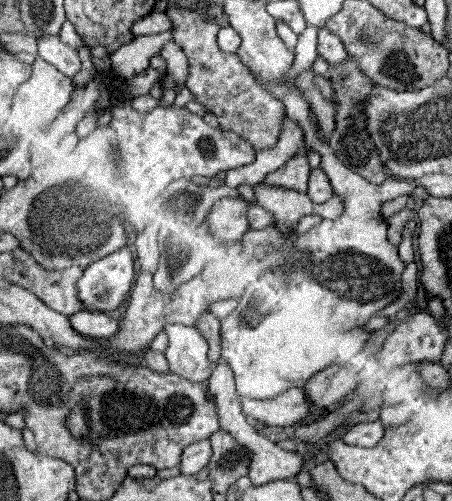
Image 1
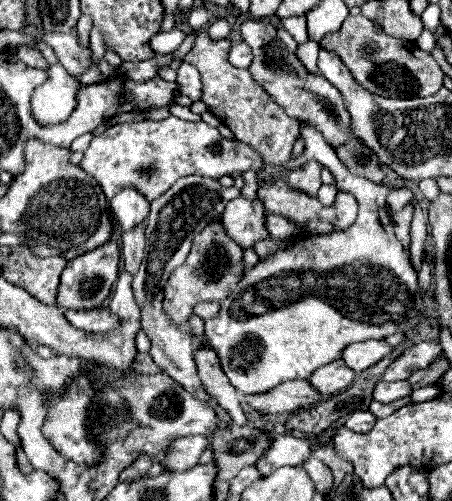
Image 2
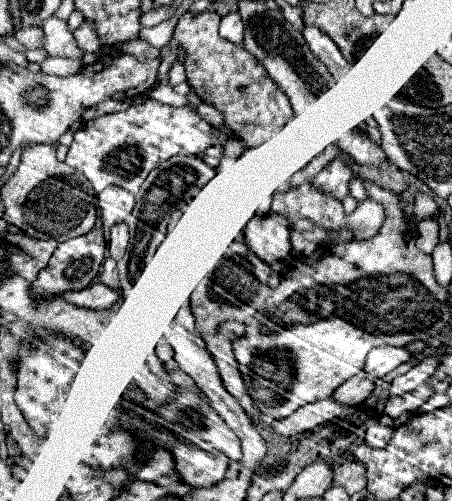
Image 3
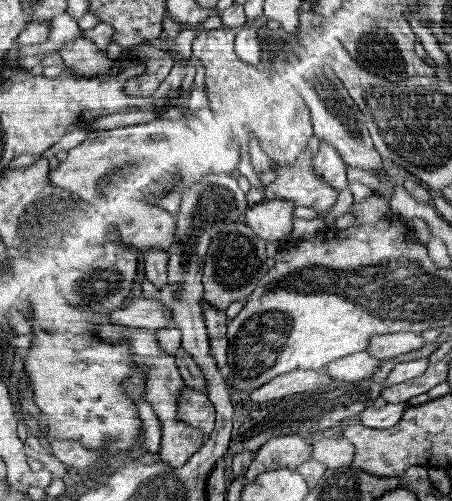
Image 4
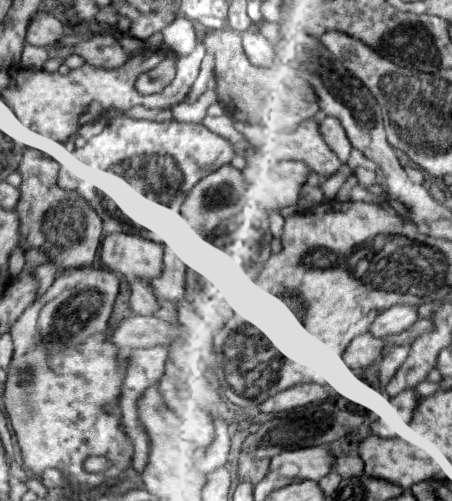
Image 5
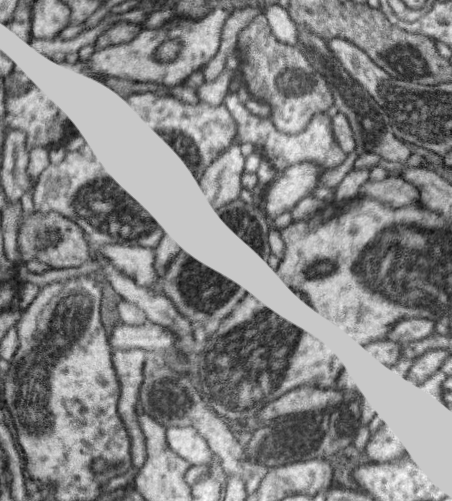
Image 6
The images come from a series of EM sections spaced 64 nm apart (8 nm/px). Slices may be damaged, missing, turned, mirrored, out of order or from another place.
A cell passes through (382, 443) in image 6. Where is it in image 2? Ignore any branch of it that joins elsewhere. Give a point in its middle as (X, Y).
(363, 423)

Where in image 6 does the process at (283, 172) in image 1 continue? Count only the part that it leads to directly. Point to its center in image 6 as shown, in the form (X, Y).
(344, 135)

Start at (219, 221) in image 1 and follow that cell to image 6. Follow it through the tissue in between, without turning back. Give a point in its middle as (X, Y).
(300, 181)

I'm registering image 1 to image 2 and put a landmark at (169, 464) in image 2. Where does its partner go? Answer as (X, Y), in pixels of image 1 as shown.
(178, 469)

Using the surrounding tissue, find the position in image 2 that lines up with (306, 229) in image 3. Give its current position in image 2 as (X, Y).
(289, 214)

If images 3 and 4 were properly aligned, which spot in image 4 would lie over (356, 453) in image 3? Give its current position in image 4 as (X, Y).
(336, 431)

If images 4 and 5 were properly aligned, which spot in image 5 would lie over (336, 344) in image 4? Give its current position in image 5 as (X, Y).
(336, 330)

